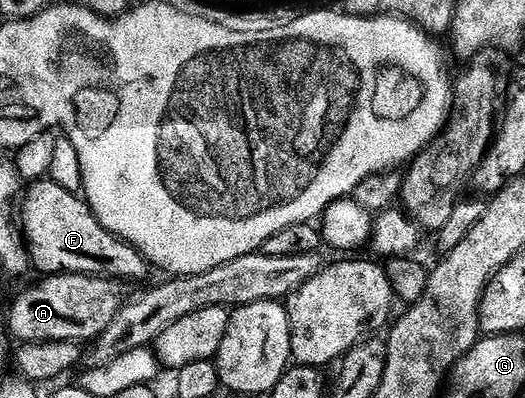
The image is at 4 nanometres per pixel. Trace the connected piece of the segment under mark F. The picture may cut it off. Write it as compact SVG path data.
M39 180L33 183L33 185L31 185L27 190L30 191L28 191L27 194L25 191L20 198L20 234L24 239L26 252L30 255L31 267L33 267L35 271L38 269L40 272L38 273L39 275L83 274L90 275L93 278L106 278L111 280L125 280L124 278L142 278L145 276L146 269L148 269L148 263L145 256L143 256L135 246L129 246L124 239L116 237L112 232L108 232L108 228L104 228L104 224L100 224L100 220L97 216L90 211L90 205L86 203L85 197L68 192L64 188L60 188L60 184L56 184L49 180Z

